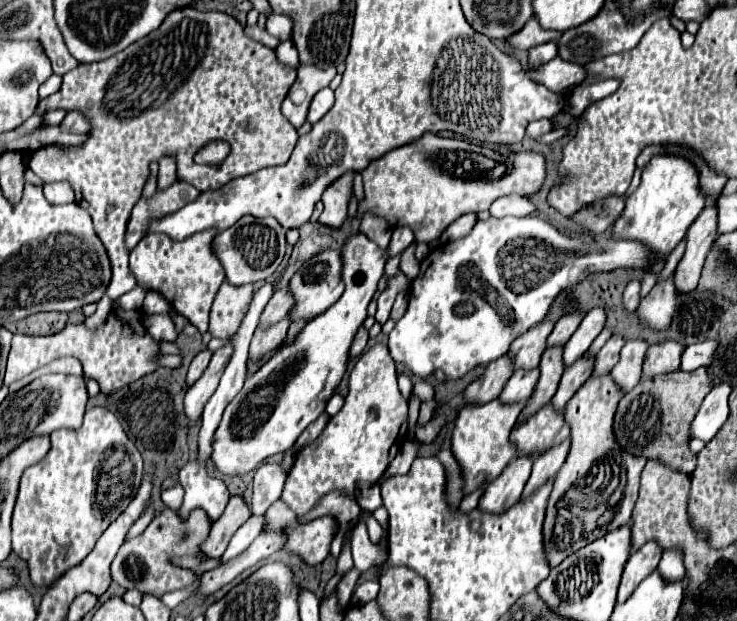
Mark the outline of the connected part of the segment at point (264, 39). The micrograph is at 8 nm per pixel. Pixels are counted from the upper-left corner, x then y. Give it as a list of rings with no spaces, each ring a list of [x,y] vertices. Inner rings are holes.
[[[247,26],[245,28],[245,34],[249,36],[249,38],[253,38],[253,40],[257,40],[257,42],[261,42],[261,44],[265,44],[265,46],[269,46],[269,48],[277,48],[279,46],[279,40],[277,38],[273,38],[265,28],[261,28],[261,26]]]

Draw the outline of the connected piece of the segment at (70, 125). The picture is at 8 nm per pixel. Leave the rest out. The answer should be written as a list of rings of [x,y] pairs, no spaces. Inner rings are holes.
[[[69,112],[67,118],[61,122],[61,126],[71,132],[89,132],[91,128],[91,124],[81,116],[81,112]]]

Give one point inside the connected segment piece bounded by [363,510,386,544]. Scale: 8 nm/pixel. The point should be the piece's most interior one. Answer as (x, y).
(375, 531)

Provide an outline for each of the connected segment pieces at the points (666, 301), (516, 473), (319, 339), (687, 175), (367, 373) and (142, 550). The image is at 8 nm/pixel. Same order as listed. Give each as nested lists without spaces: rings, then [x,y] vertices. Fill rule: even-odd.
[[[671,274],[667,280],[657,280],[651,292],[641,300],[637,314],[641,318],[641,324],[651,326],[653,330],[665,330],[671,324],[675,308],[677,308],[677,290]]]
[[[529,456],[513,458],[507,464],[507,468],[485,488],[485,494],[481,496],[479,502],[479,510],[501,514],[507,508],[511,508],[511,504],[515,504],[521,498],[531,468],[533,468],[533,458]]]
[[[355,234],[353,238],[349,238],[345,242],[345,246],[343,246],[343,282],[345,282],[343,296],[321,316],[311,320],[311,324],[305,326],[305,330],[297,336],[297,340],[293,344],[281,348],[281,352],[277,352],[267,364],[263,364],[263,368],[259,372],[255,372],[253,376],[249,376],[245,380],[243,390],[225,408],[223,420],[213,438],[211,460],[215,462],[217,470],[221,470],[223,474],[229,474],[229,476],[241,476],[241,474],[247,474],[247,472],[259,468],[267,458],[289,450],[295,444],[295,440],[299,438],[299,434],[319,414],[323,414],[327,400],[333,396],[337,384],[341,382],[341,378],[347,370],[347,356],[349,356],[353,336],[355,336],[357,328],[363,324],[363,320],[367,318],[367,306],[369,306],[373,294],[377,292],[377,284],[383,276],[387,258],[389,258],[387,250],[381,250],[375,242],[371,242],[363,234]]]
[[[657,154],[649,160],[641,174],[639,188],[625,200],[625,210],[615,222],[613,236],[639,240],[655,250],[661,258],[651,266],[653,272],[661,272],[665,256],[683,240],[689,226],[701,214],[707,196],[699,190],[699,170],[681,156]]]
[[[375,344],[357,360],[349,376],[349,394],[341,412],[329,420],[313,444],[297,452],[281,494],[283,502],[297,516],[305,516],[327,492],[345,490],[353,494],[359,480],[379,482],[393,458],[393,448],[405,422],[407,400],[397,388],[395,362],[385,344]]]
[[[165,508],[161,514],[153,518],[153,522],[145,528],[141,536],[125,540],[125,544],[119,548],[111,564],[113,580],[123,588],[137,588],[139,592],[153,594],[157,598],[161,598],[165,592],[173,592],[173,590],[189,586],[195,580],[195,574],[191,570],[173,566],[171,558],[173,556],[195,556],[199,560],[201,556],[199,546],[207,538],[209,528],[211,524],[203,510],[193,510],[187,520],[181,520],[177,512]]]

